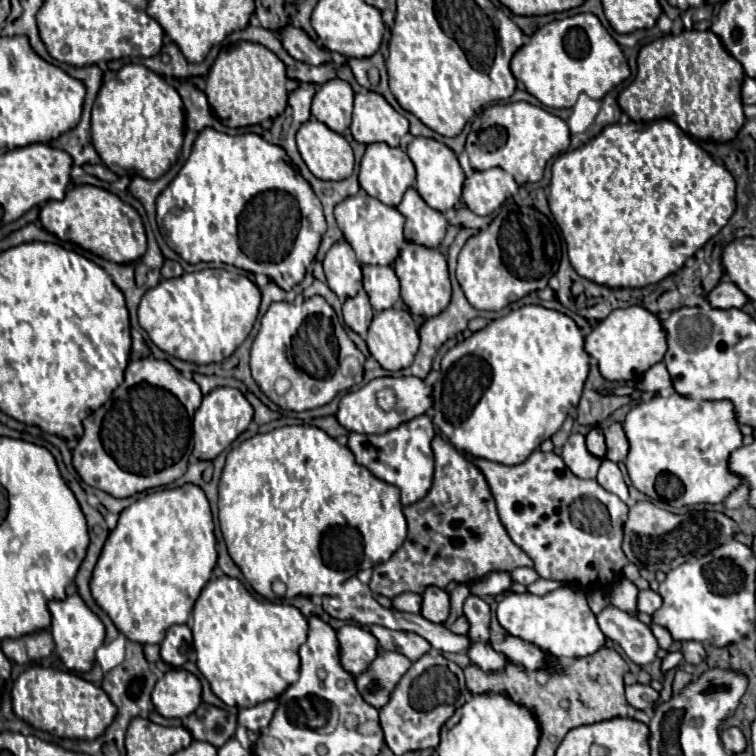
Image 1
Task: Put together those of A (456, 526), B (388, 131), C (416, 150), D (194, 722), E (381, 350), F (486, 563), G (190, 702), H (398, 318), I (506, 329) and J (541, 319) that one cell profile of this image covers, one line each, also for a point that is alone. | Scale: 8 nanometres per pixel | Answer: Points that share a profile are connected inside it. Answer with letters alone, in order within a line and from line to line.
A F
B
C
D
E H
G
I J

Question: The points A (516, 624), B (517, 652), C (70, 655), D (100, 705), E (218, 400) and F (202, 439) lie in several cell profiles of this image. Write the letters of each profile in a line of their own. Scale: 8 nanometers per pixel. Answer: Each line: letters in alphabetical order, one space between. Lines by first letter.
A
B
C
D
E F

